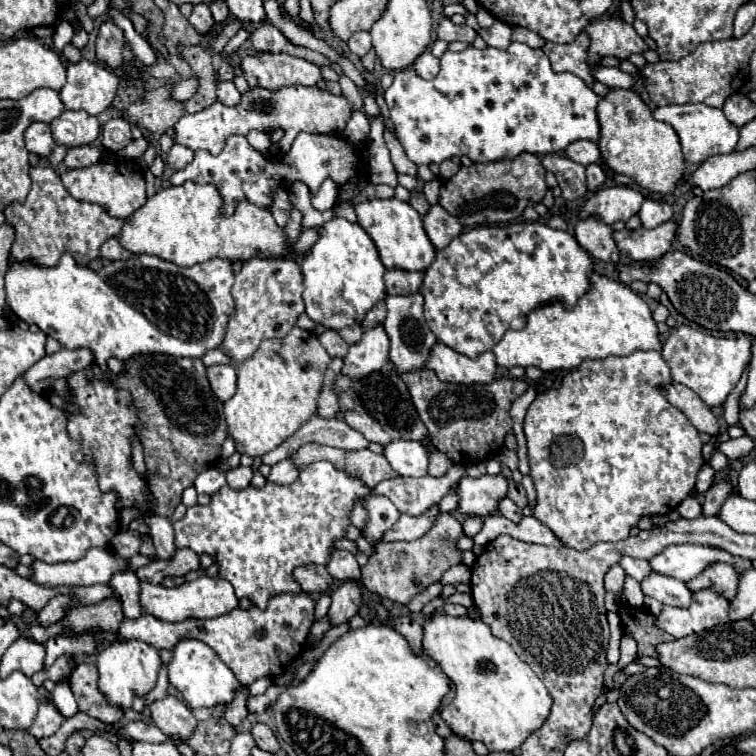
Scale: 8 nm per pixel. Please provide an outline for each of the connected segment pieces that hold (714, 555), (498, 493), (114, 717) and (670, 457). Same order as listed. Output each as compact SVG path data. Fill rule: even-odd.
M677 544L677 546L665 548L659 556L651 560L651 568L653 572L673 576L681 582L689 582L715 562L731 564L737 574L743 574L751 568L751 560L747 558L733 556L713 546L695 546L695 544Z
M503 474L499 476L481 476L471 478L463 476L457 486L457 512L465 516L489 516L497 510L497 502L507 494L507 478Z
M77 664L71 678L69 686L73 690L73 696L79 704L79 710L105 722L105 724L115 724L123 718L123 710L111 706L107 698L99 692L97 688L97 666L95 664Z
M633 352L631 356L619 358L619 356L609 356L605 360L585 360L579 368L573 368L563 380L557 390L547 390L535 396L531 402L525 422L523 422L523 432L527 438L527 450L529 450L529 466L531 466L531 480L537 488L537 506L533 508L533 514L539 516L553 532L559 532L563 540L567 540L567 546L575 550L587 550L597 542L615 542L615 540L625 540L629 536L631 526L635 526L643 516L655 516L655 514L669 514L673 512L679 502L683 502L691 488L695 486L695 478L699 468L705 464L701 456L703 442L699 438L699 432L691 422L679 412L675 406L667 402L667 398L659 392L659 384L669 384L671 382L671 370L667 368L667 362L661 358L659 352Z

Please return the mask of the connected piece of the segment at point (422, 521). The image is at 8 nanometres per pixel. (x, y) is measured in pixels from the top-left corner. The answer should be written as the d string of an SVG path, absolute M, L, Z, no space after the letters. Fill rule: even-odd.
M437 506L431 508L431 512L425 512L425 514L419 516L419 518L401 514L401 518L393 524L393 528L383 534L381 542L417 540L419 536L423 536L423 532L427 532L427 528L431 528L431 520L435 520L437 514L439 514L439 508L437 508Z

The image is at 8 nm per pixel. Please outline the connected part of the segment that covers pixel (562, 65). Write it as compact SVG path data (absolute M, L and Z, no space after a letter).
M581 32L571 44L545 42L543 46L543 52L549 56L551 68L555 72L573 72L591 88L595 84L595 78L591 74L593 64L589 64L587 60L587 50L589 50L587 32Z

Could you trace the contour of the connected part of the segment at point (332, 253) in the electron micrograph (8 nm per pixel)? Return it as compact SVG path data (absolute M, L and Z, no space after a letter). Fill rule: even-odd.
M333 218L317 230L321 234L319 240L299 262L305 274L305 312L313 322L329 330L361 324L365 314L379 300L387 298L383 282L385 266L379 258L377 246L359 224L351 224L345 218Z

